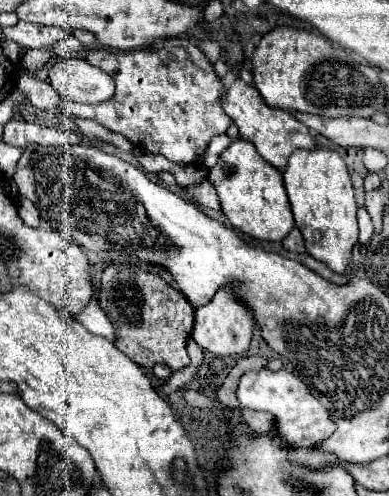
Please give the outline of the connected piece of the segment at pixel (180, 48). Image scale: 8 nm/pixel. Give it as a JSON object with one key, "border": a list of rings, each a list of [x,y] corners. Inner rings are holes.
{"border":[[[164,39],[140,51],[90,51],[86,61],[112,75],[116,93],[100,105],[76,105],[64,101],[64,111],[80,117],[94,119],[106,129],[124,135],[134,145],[148,147],[144,151],[164,155],[174,163],[198,161],[210,139],[226,133],[232,119],[224,113],[220,97],[226,87],[216,75],[206,55],[188,39]]]}

